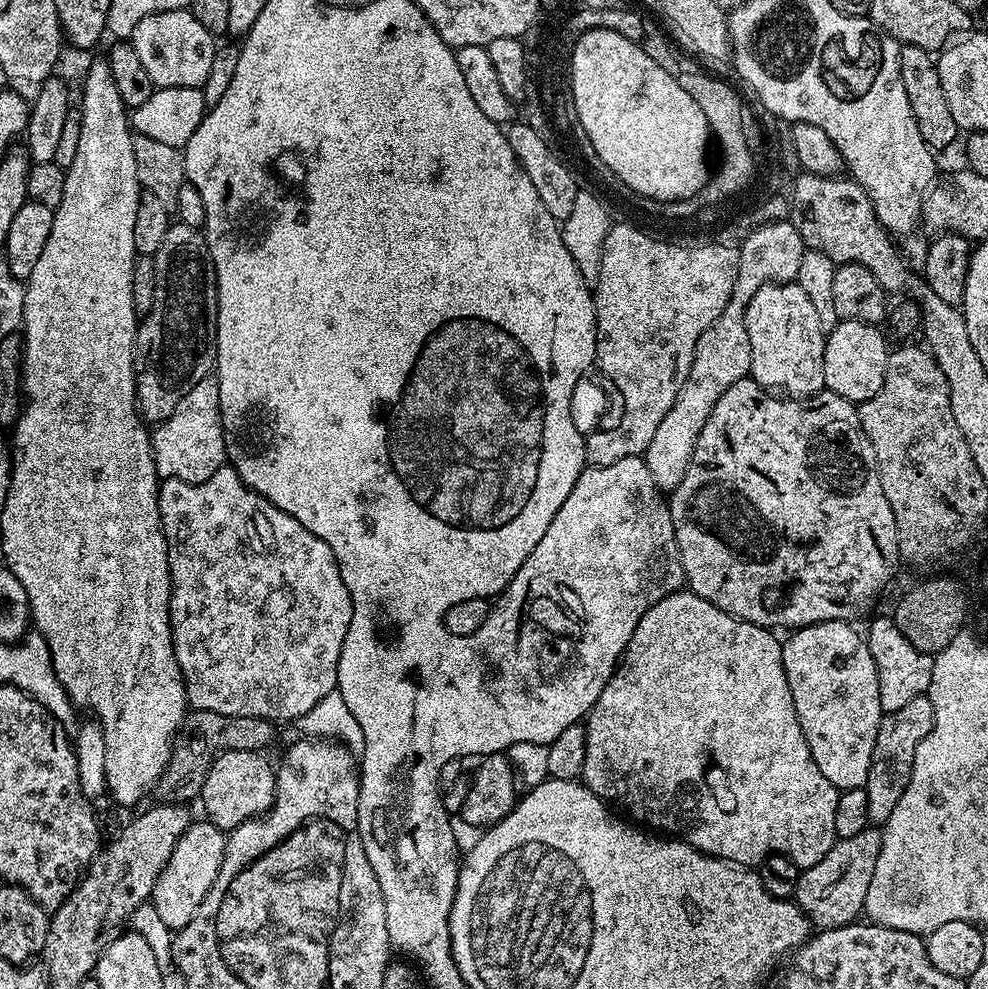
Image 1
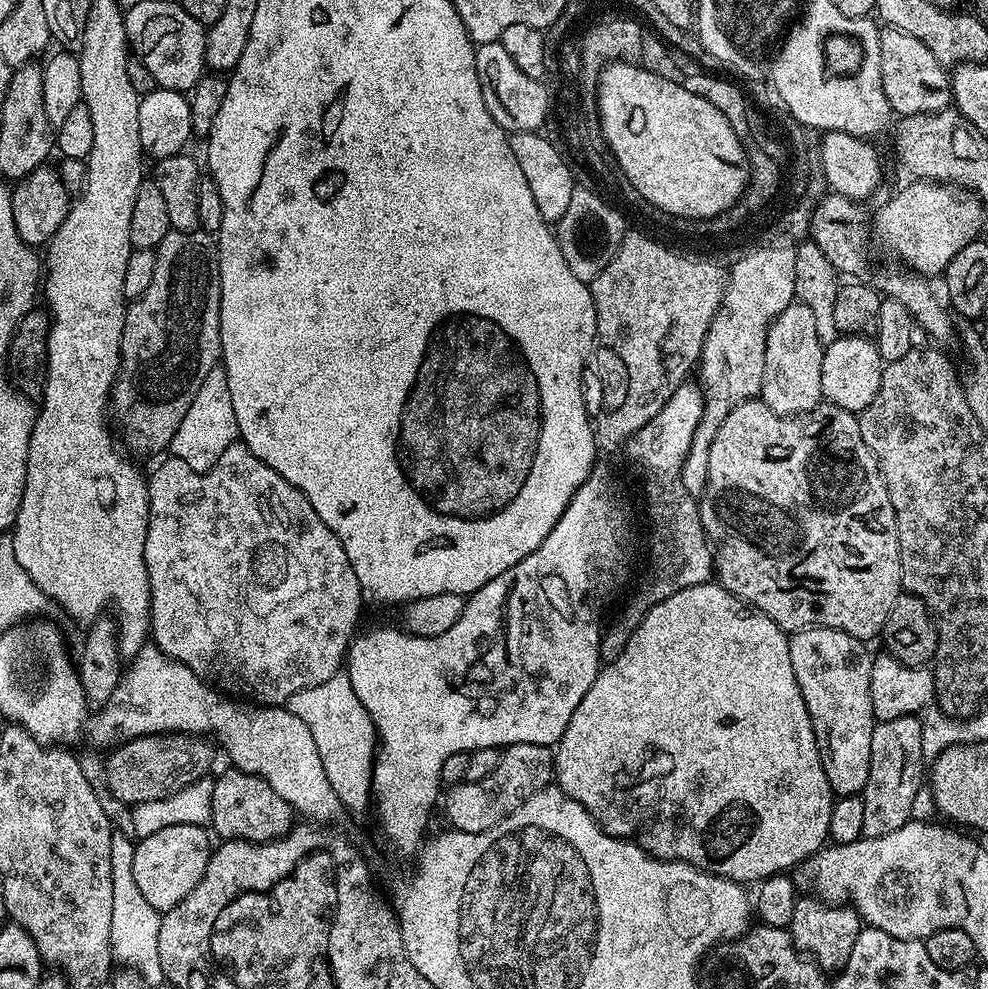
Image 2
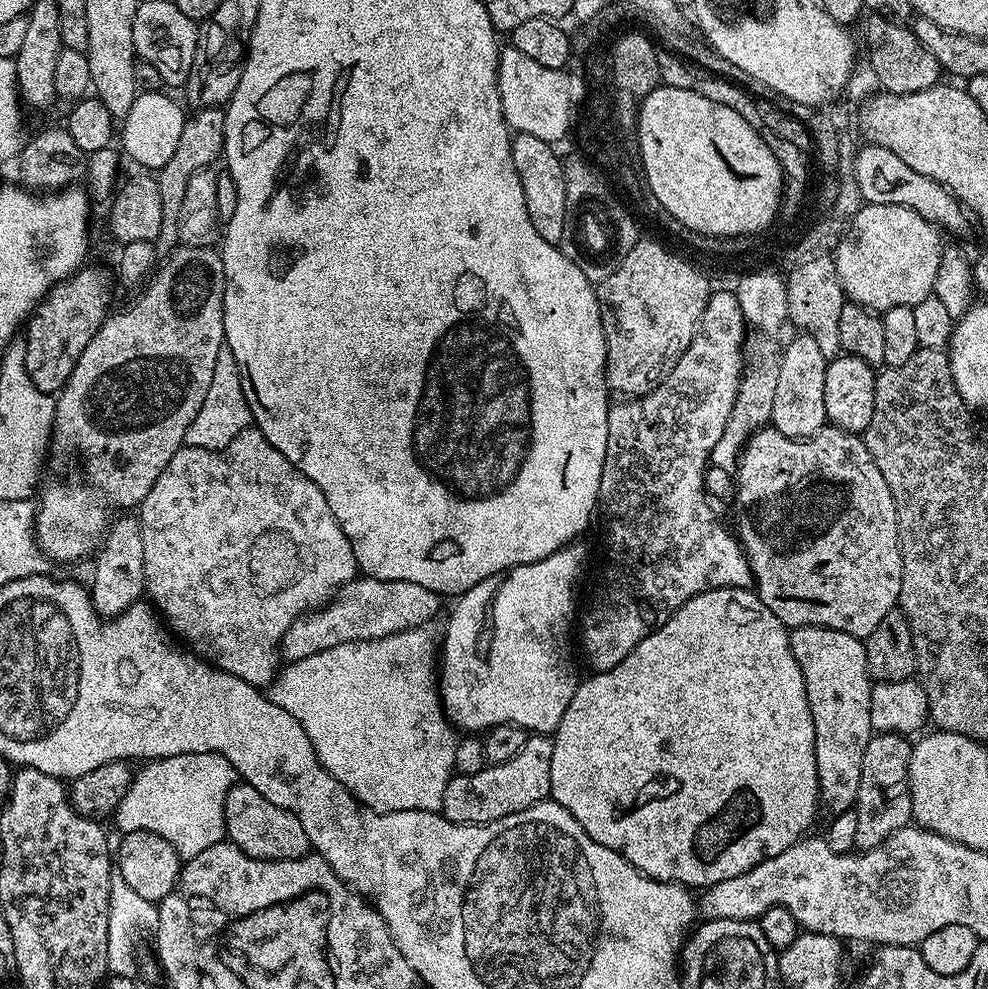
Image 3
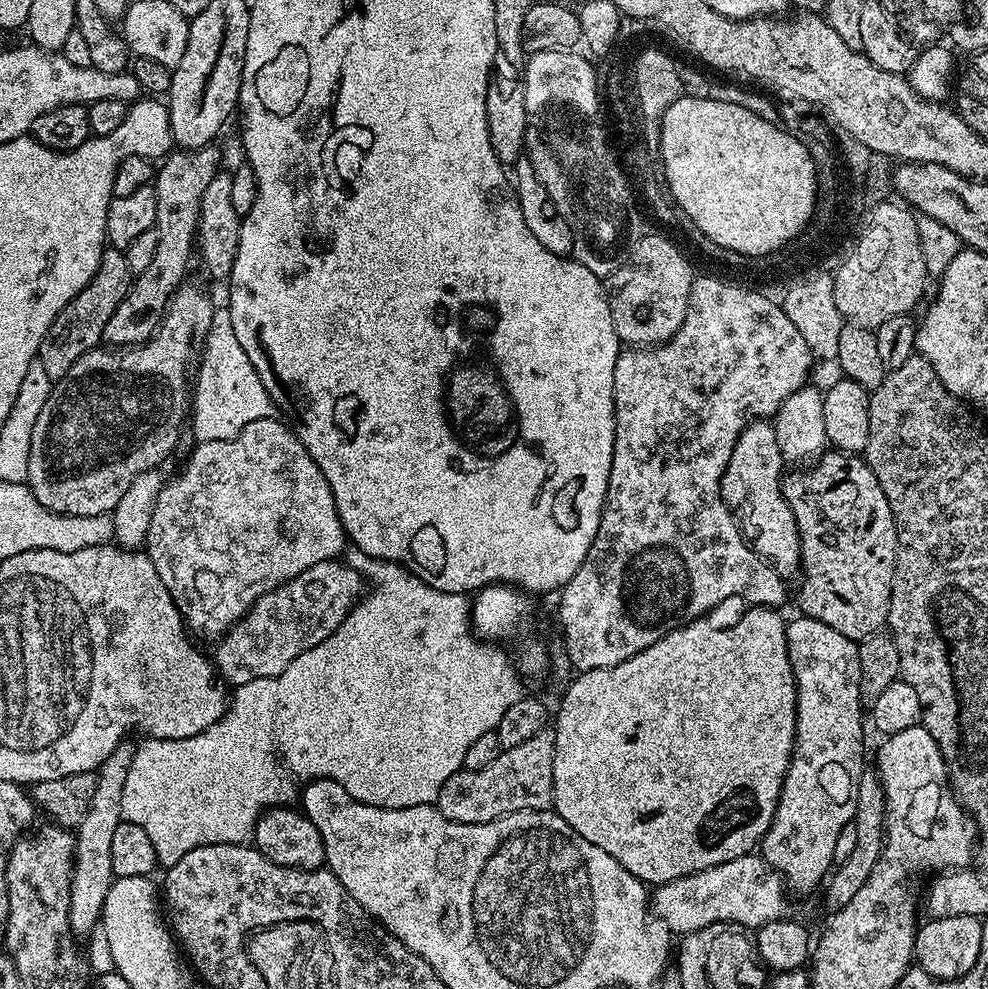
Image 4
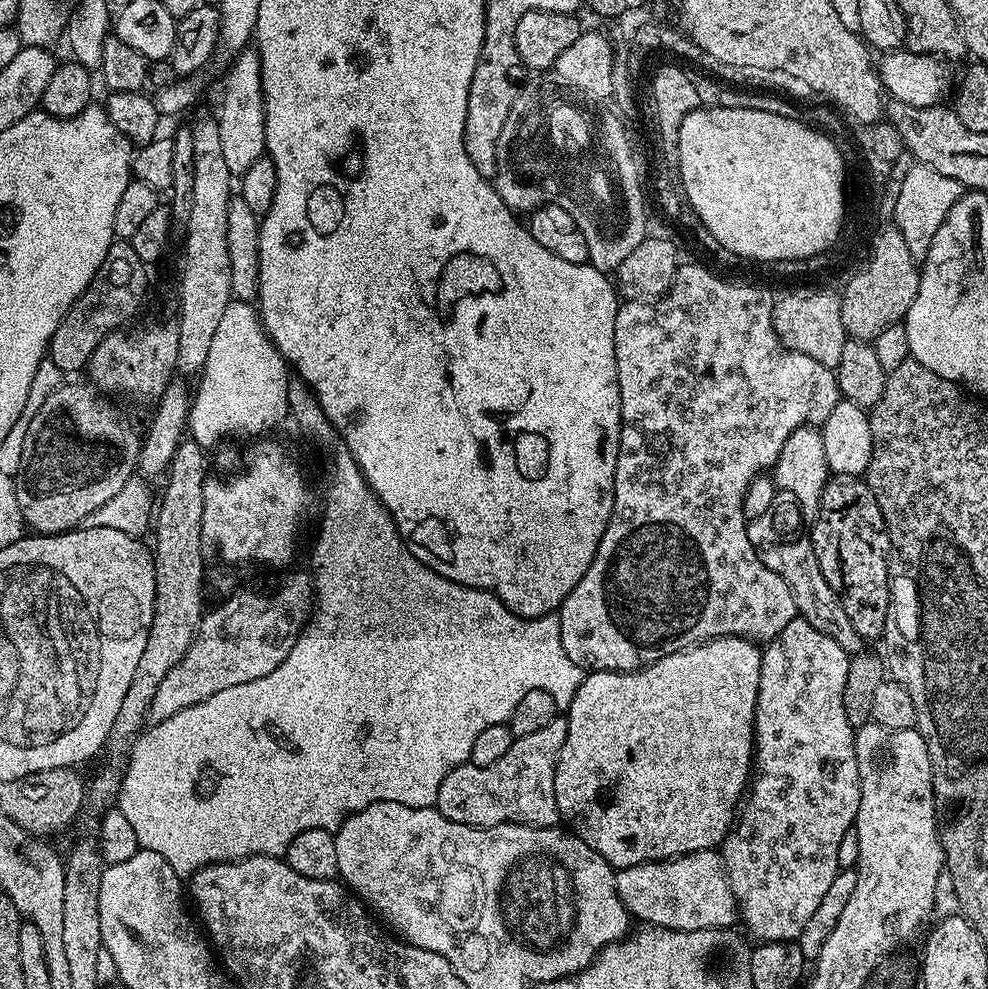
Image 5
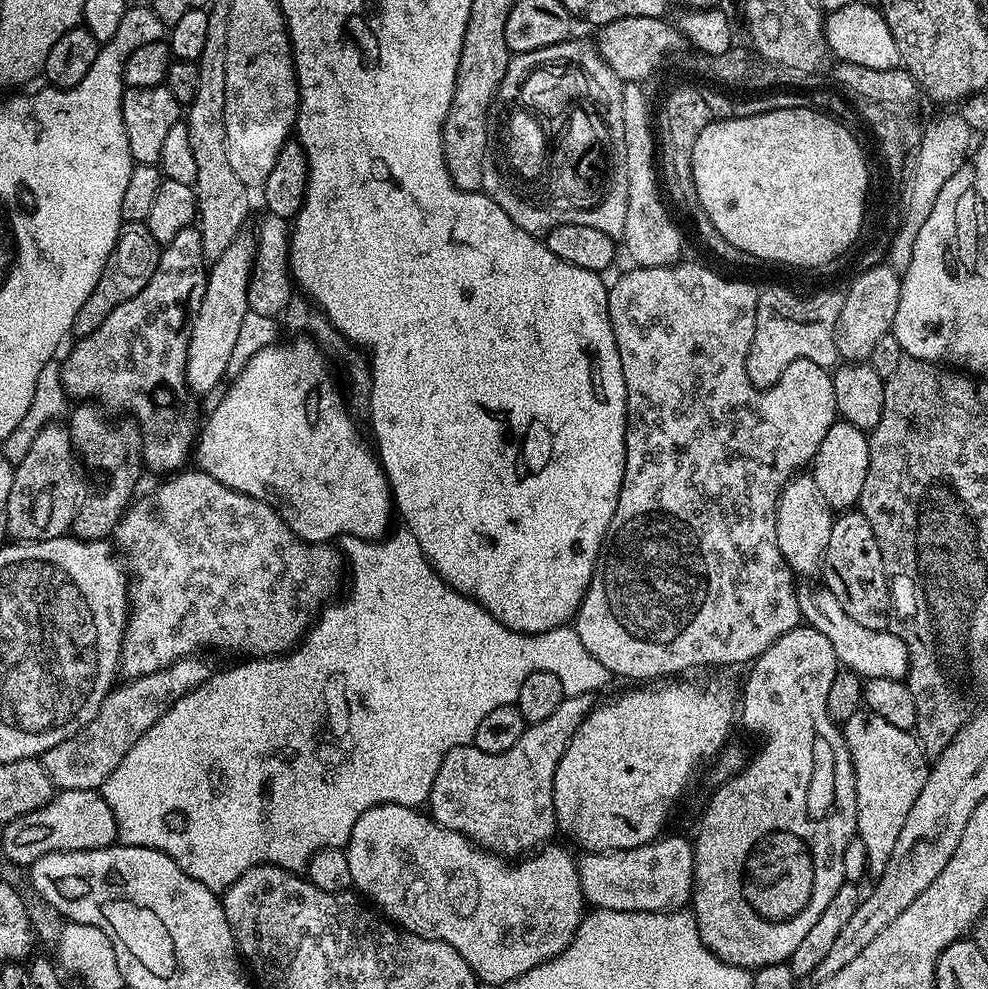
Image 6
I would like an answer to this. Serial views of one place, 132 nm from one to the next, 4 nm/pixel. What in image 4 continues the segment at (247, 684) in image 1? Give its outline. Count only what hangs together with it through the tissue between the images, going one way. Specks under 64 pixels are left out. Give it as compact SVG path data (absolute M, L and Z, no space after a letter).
M267 416L258 422L250 422L250 426L242 426L242 430L234 438L225 440L205 438L201 444L199 441L192 451L187 453L185 460L188 461L185 462L184 469L173 480L169 479L158 494L158 502L154 506L154 518L150 518L146 551L150 562L154 562L154 570L158 570L158 578L162 578L162 586L170 590L176 607L180 609L189 633L197 632L200 636L213 636L213 638L223 636L252 609L254 602L258 602L262 594L290 582L295 576L302 574L302 570L310 570L310 566L318 566L318 562L337 559L341 555L339 552L345 551L344 527L334 506L334 494L330 490L330 482L326 482L322 470L318 470L314 458L310 458L306 446L302 446L295 431L276 419Z

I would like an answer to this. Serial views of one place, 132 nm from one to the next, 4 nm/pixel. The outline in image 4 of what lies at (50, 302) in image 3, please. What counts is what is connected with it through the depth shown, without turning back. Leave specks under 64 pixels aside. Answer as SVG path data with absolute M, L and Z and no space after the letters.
M111 246L105 247L94 278L90 278L85 288L65 306L62 314L54 318L50 330L46 330L42 338L38 362L44 367L46 374L50 374L53 382L61 380L70 366L74 366L74 362L82 358L82 354L103 341L106 322L110 322L110 314L118 310L118 302L126 298L133 279L134 273L130 270L123 251Z

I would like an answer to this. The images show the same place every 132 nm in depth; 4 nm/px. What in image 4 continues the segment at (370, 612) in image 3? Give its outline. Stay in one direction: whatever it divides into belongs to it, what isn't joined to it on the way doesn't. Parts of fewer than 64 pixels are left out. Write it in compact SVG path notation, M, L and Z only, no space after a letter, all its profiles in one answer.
M339 559L318 562L318 566L310 566L310 570L302 570L290 582L262 594L258 602L234 627L219 637L214 655L214 667L221 681L232 686L239 686L246 682L254 682L254 678L270 678L282 674L298 654L306 654L306 650L314 650L320 642L326 642L335 633L338 626L350 614L365 591L366 581L358 570L354 570L346 562Z

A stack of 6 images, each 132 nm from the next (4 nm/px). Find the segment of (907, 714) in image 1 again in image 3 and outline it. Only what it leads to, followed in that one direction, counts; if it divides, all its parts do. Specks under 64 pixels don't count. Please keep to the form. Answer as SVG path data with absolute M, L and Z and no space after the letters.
M876 732L866 742L866 754L862 754L862 778L858 778L858 798L854 811L858 814L854 842L856 848L873 848L890 834L909 827L912 820L912 799L908 789L908 759L912 753L909 737L893 732Z

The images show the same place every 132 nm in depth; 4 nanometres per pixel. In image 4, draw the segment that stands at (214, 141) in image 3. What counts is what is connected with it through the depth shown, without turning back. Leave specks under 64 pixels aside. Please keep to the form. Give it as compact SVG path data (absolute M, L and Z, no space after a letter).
M216 146L176 150L163 157L164 164L155 169L154 187L158 198L156 229L158 230L158 247L154 259L146 270L135 273L130 290L118 310L110 314L110 322L104 327L103 343L108 346L135 346L145 344L159 329L160 322L168 310L173 294L185 283L188 272L188 259L194 256L196 227L200 217L202 194L210 186L210 178L221 171L220 152Z

